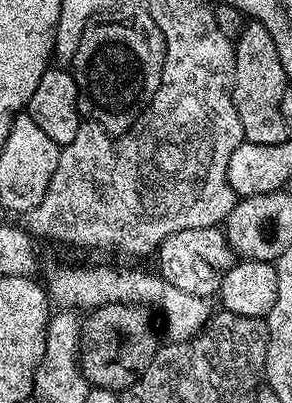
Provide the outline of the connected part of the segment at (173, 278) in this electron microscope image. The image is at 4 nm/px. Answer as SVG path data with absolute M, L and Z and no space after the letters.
M218 226L188 228L184 232L168 236L168 240L158 245L157 258L156 270L165 282L180 288L180 292L188 292L192 296L205 299L217 295L222 286L222 277L233 268L236 261L234 249L228 244L225 233Z

